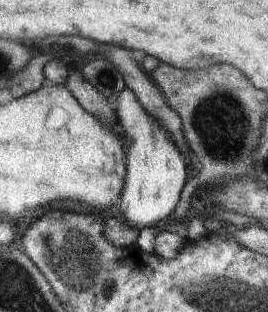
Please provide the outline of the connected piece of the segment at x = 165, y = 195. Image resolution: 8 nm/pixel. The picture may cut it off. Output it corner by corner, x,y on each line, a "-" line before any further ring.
124,88
118,95
118,107
115,110
117,125
121,129
125,139
125,178
124,185
120,197
118,197
118,205
114,213
124,219
128,225
142,230
145,227
151,227
161,222
166,222
171,219
171,216
176,209
176,204
180,201
180,193
182,188
187,183
186,175
187,163
182,152
179,152
177,145
171,138
171,135
163,130
163,127
151,116
136,99
130,89

